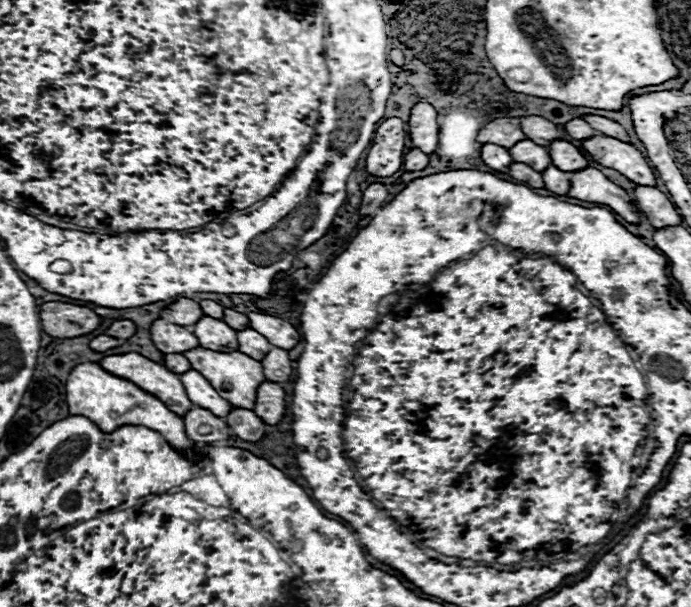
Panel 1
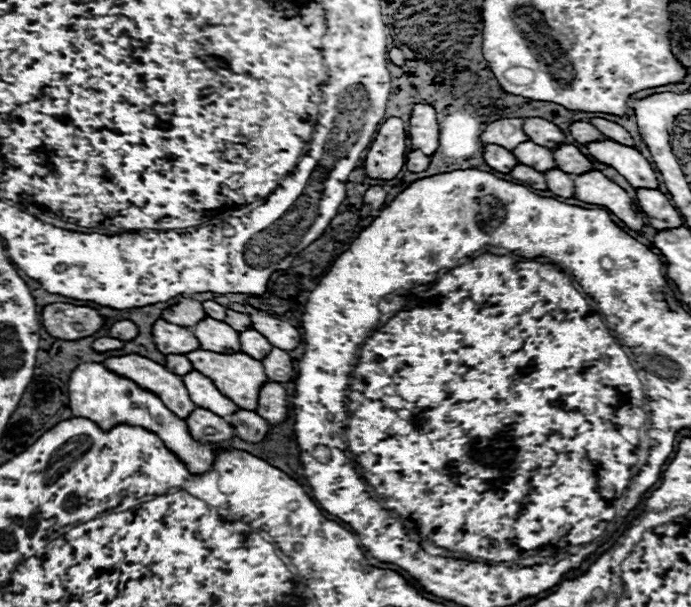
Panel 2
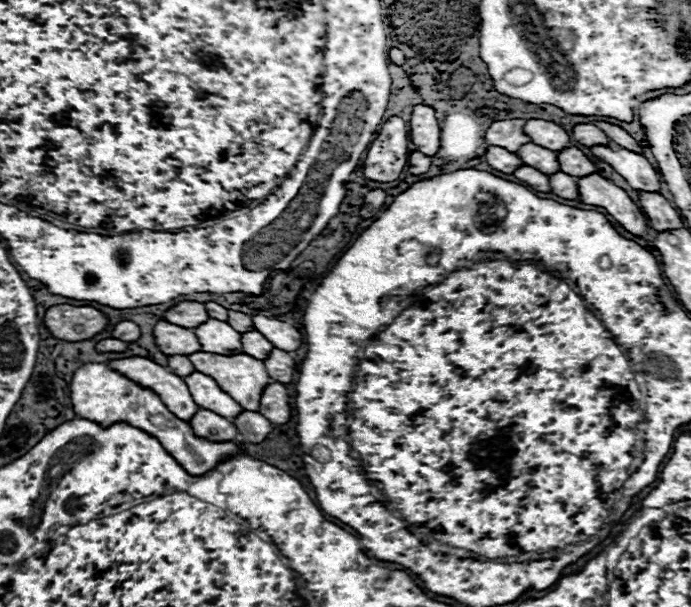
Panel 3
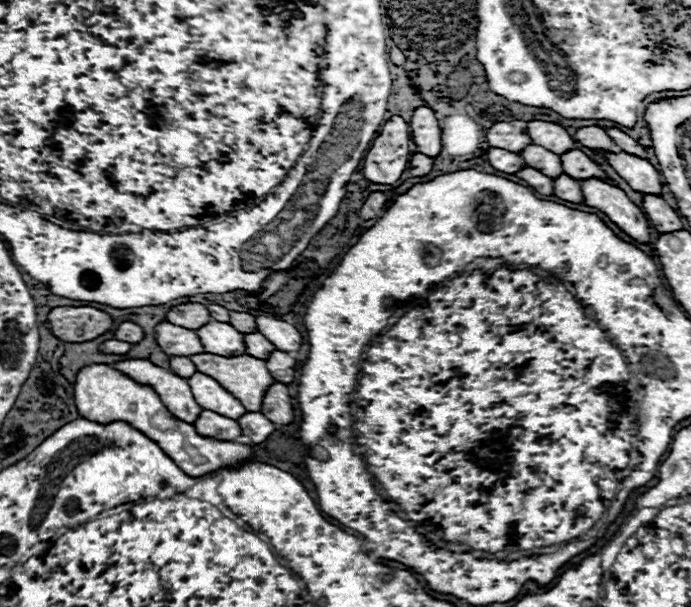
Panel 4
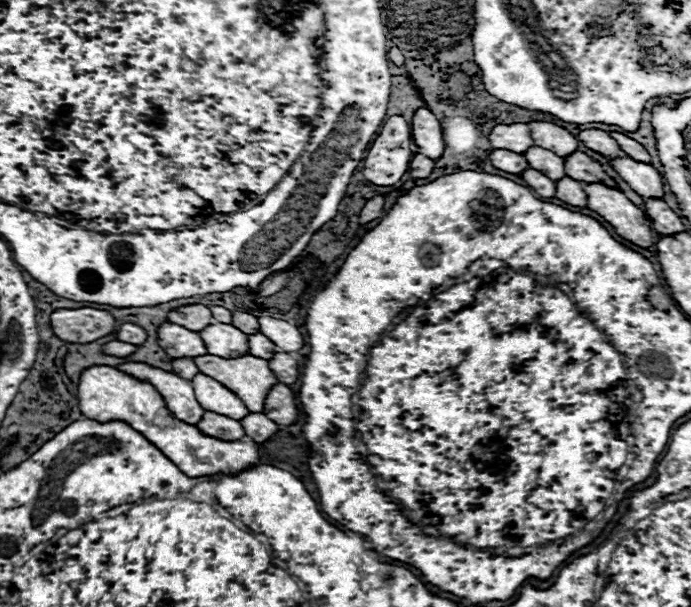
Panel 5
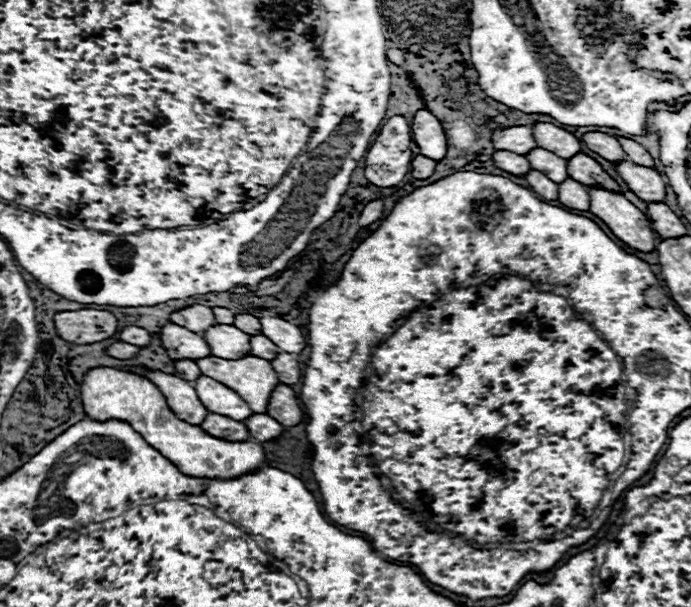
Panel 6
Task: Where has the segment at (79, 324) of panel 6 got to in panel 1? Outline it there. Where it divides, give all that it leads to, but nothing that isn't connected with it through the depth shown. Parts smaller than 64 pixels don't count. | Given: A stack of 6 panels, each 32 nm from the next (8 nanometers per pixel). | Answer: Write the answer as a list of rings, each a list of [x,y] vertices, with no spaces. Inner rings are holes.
[[[46,302],[40,306],[40,324],[54,338],[78,338],[100,326],[100,316],[84,306]]]

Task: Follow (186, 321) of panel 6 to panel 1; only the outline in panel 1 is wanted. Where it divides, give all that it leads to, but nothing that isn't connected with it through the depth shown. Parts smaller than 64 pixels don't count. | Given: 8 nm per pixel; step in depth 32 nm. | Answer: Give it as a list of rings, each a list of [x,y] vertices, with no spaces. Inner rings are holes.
[[[180,298],[178,302],[170,304],[168,308],[164,308],[160,312],[162,320],[166,320],[170,324],[178,324],[178,326],[194,326],[202,316],[204,316],[204,312],[202,312],[200,304],[190,298]]]

